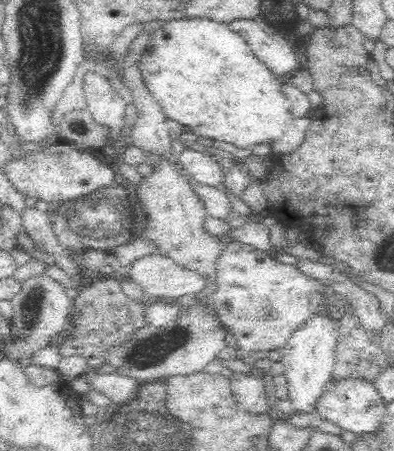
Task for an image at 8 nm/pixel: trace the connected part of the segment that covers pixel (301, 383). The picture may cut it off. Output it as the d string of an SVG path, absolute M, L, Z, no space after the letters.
M317 317L308 320L287 344L279 350L282 353L281 363L284 365L284 376L287 380L288 404L283 407L283 414L287 417L314 415L318 412L319 399L325 394L331 380L334 353L339 332L329 319Z

